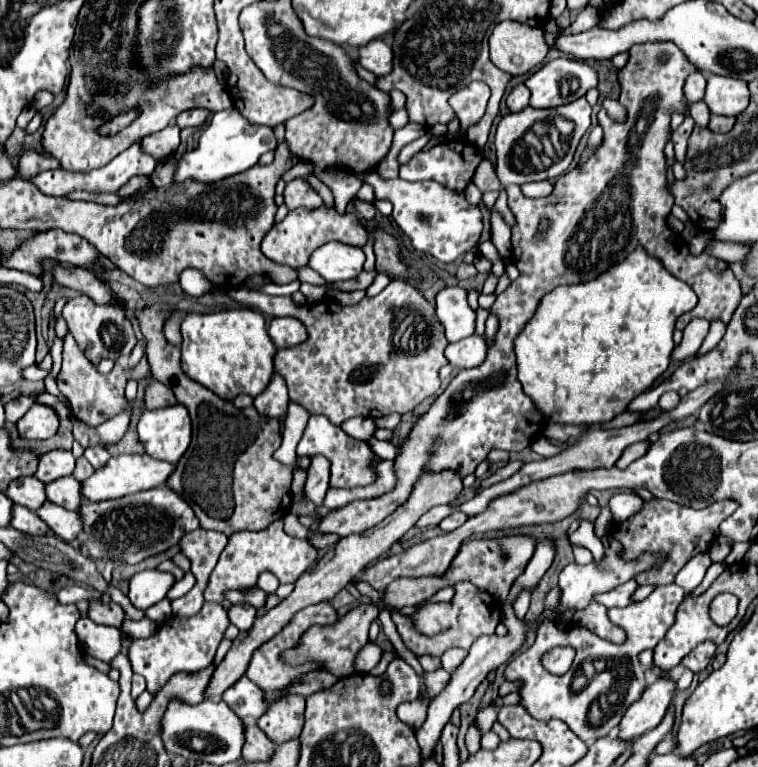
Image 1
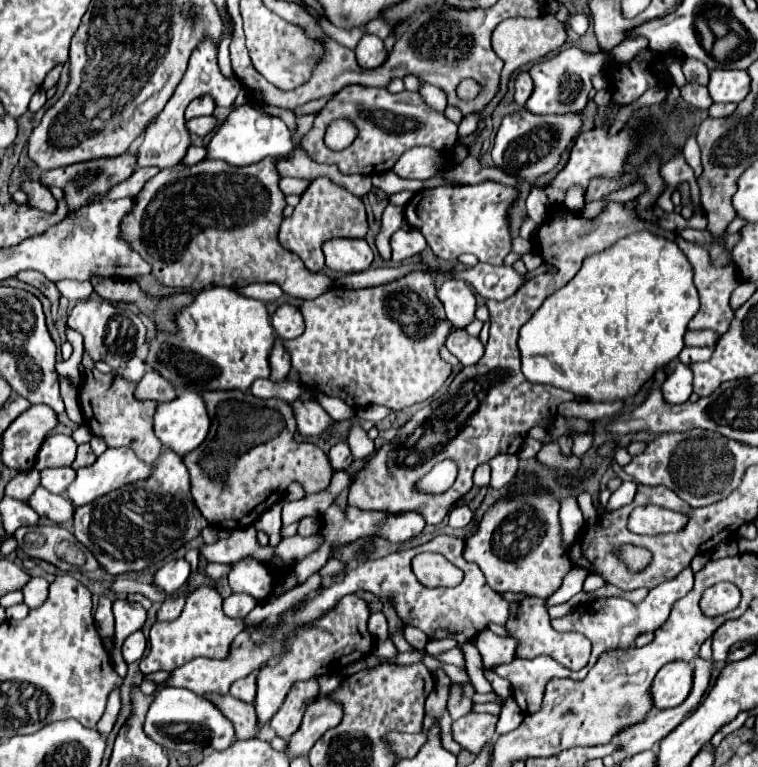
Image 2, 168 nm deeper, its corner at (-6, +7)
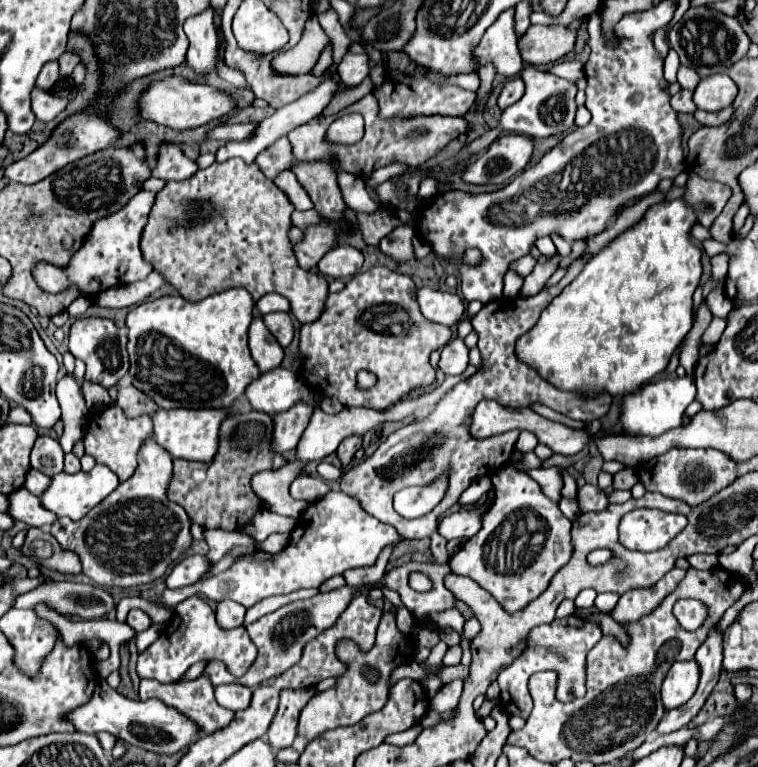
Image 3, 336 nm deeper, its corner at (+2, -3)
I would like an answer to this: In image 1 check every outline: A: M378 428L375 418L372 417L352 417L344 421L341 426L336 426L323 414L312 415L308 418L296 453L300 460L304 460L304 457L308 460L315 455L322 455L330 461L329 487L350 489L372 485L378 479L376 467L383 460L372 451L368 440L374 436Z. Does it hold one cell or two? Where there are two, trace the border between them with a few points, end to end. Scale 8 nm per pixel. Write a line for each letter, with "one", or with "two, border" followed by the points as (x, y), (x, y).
A: two, border (341, 426), (344, 431), (354, 438), (367, 442)

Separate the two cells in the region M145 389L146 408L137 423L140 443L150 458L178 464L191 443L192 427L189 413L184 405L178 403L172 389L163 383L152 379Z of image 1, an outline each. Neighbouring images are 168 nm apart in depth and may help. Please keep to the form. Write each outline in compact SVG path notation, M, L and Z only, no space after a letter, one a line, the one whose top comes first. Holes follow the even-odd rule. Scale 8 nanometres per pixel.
M156 380L148 382L145 388L145 406L149 410L161 409L178 404L172 389Z
M181 403L154 410L145 408L137 423L137 434L150 458L178 464L191 443L189 413Z

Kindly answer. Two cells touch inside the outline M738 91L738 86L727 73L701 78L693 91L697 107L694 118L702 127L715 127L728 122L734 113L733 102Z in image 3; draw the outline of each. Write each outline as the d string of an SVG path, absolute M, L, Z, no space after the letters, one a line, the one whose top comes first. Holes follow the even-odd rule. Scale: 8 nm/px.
M727 73L713 74L701 78L693 91L693 100L697 109L717 112L733 105L738 91L738 86Z
M731 105L717 112L707 112L705 110L696 109L693 115L702 127L715 127L728 122L728 120L732 118L733 113L734 109L733 105Z

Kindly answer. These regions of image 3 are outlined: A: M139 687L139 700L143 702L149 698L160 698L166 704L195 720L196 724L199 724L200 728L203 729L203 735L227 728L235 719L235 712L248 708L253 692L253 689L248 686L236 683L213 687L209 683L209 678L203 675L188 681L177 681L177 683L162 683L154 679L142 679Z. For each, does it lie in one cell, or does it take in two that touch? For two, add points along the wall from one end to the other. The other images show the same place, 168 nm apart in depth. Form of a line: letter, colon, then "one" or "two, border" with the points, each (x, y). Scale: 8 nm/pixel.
A: two, border (214, 687), (213, 694), (215, 699), (234, 713)

